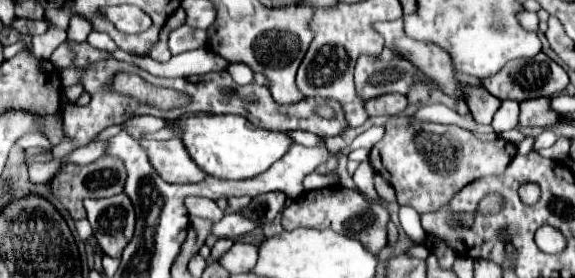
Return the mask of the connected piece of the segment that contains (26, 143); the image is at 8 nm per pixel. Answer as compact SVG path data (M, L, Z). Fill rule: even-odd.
M25 134L25 136L21 136L21 140L17 140L17 146L21 148L21 150L27 150L27 148L39 148L39 150L47 150L47 152L51 152L55 146L45 138L45 136L41 136L41 134Z

